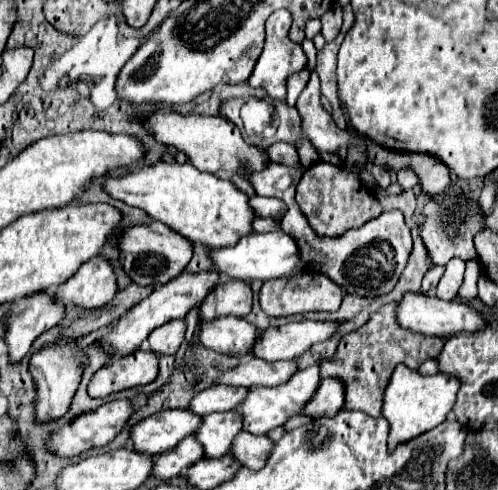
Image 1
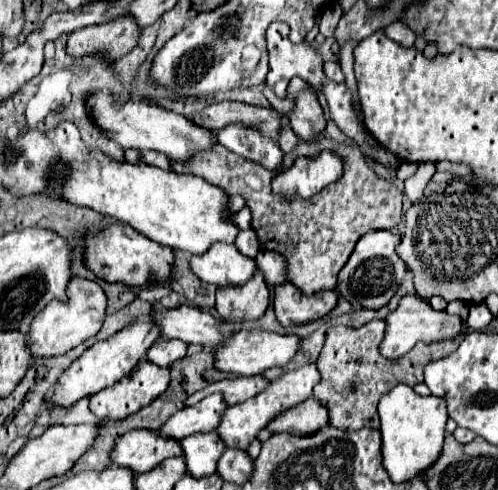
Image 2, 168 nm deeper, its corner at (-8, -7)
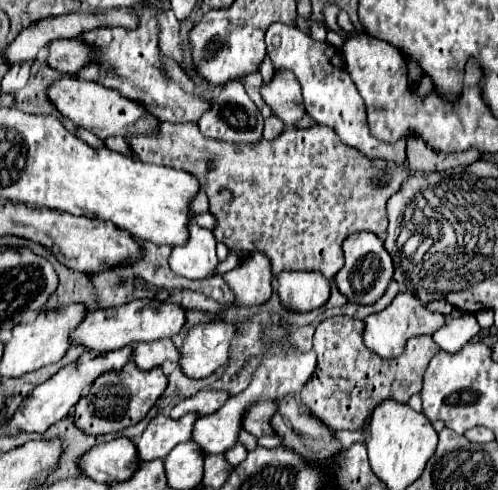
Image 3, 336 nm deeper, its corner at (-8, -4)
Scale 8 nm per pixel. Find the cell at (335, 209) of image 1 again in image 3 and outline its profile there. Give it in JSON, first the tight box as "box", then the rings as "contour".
{"box":[128,122,410,280],"contour":[[[162,122],[158,134],[130,136],[128,144],[134,156],[142,162],[194,174],[210,200],[210,212],[218,218],[218,226],[214,230],[216,240],[240,252],[264,252],[270,258],[274,276],[280,272],[320,272],[324,278],[332,280],[344,266],[342,244],[350,234],[370,230],[376,236],[386,238],[386,200],[400,190],[410,172],[406,164],[402,164],[402,170],[394,164],[386,164],[378,170],[376,162],[366,160],[366,156],[356,148],[340,142],[336,132],[322,124],[310,128],[284,128],[276,140],[262,140],[256,148],[252,148],[252,144],[228,144],[206,138],[192,122]]]}

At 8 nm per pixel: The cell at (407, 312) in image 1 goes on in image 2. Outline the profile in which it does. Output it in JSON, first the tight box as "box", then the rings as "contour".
{"box":[380,295,462,359],"contour":[[[404,295],[396,311],[392,311],[384,321],[386,321],[386,331],[380,343],[380,353],[386,359],[396,359],[396,357],[406,355],[418,341],[432,343],[432,341],[442,341],[442,339],[454,339],[462,329],[460,317],[448,315],[446,311],[434,311],[426,301],[422,301],[416,295]]]}

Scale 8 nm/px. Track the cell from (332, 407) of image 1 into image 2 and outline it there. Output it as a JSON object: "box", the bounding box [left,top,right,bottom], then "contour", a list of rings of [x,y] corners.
{"box":[268,397,328,435],"contour":[[[314,397],[304,399],[304,403],[282,411],[272,423],[268,423],[268,431],[272,433],[290,433],[290,435],[314,435],[328,423],[328,411]]]}

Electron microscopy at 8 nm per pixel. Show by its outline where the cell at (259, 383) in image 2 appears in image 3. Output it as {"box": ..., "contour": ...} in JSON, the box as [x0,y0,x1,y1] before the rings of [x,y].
{"box":[170,390,230,418],"contour":[[[200,390],[198,394],[194,394],[194,396],[186,398],[184,402],[176,404],[170,410],[170,416],[172,418],[180,418],[186,412],[198,412],[200,416],[202,414],[206,416],[206,414],[216,412],[228,398],[230,398],[230,394],[226,390]]]}

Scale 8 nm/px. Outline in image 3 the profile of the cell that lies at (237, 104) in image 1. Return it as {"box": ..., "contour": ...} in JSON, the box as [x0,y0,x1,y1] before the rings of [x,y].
{"box":[80,10,210,122],"contour":[[[152,10],[142,14],[140,26],[136,30],[126,28],[98,28],[92,32],[84,32],[82,38],[98,48],[98,54],[94,58],[92,66],[86,66],[80,70],[80,78],[94,80],[102,86],[120,90],[122,96],[134,98],[136,102],[144,104],[152,114],[156,114],[160,120],[166,122],[198,122],[204,112],[210,110],[210,102],[192,94],[186,94],[170,82],[164,72],[158,58],[158,22],[154,18],[156,14]]]}

